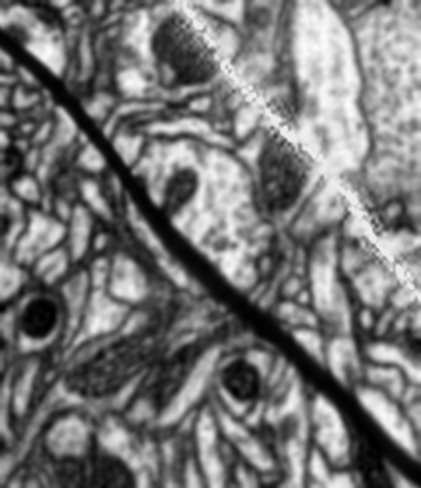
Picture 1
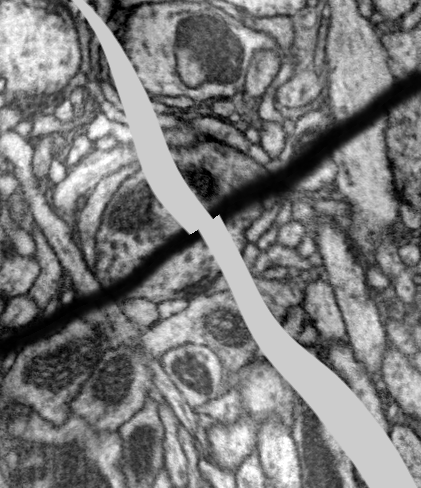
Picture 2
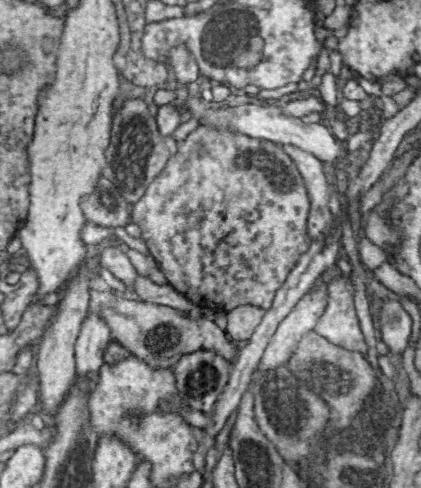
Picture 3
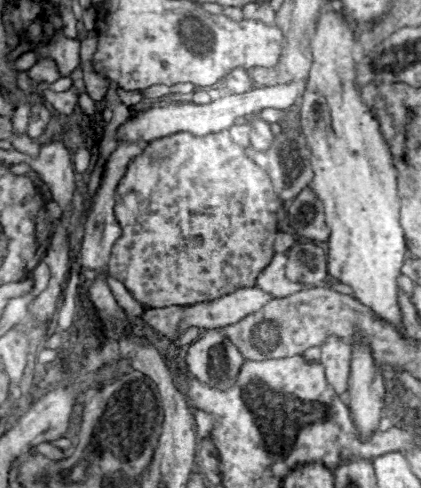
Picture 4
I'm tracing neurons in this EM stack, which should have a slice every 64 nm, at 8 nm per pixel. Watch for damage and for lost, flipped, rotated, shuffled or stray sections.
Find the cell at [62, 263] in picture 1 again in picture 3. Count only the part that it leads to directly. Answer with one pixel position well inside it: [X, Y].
[386, 275]

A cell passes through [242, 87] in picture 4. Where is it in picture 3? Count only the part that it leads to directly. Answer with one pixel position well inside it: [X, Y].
[185, 68]

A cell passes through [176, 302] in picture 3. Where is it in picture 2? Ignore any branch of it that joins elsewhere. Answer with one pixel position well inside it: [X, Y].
[287, 258]

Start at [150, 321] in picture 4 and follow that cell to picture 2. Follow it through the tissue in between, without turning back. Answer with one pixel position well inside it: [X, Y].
[143, 311]

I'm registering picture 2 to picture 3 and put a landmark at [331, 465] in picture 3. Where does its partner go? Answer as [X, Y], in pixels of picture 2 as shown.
[64, 458]

